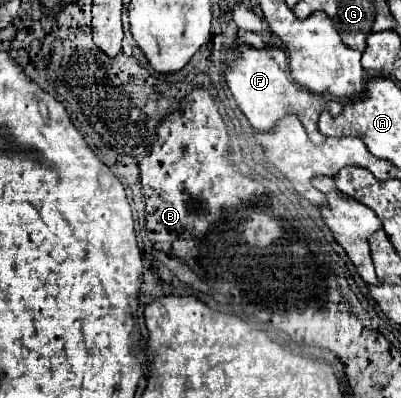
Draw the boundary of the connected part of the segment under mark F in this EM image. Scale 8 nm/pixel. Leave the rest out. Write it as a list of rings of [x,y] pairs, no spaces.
[[[239,44],[239,56],[227,64],[225,68],[225,82],[241,108],[241,112],[247,116],[251,126],[255,130],[271,130],[277,120],[281,120],[285,114],[297,114],[303,122],[309,140],[315,144],[321,144],[327,136],[323,136],[317,130],[317,118],[321,110],[329,110],[333,116],[341,112],[341,104],[337,100],[325,100],[321,94],[311,94],[309,90],[297,86],[291,80],[291,74],[287,70],[287,56],[281,48],[265,46],[265,48],[253,48]]]

